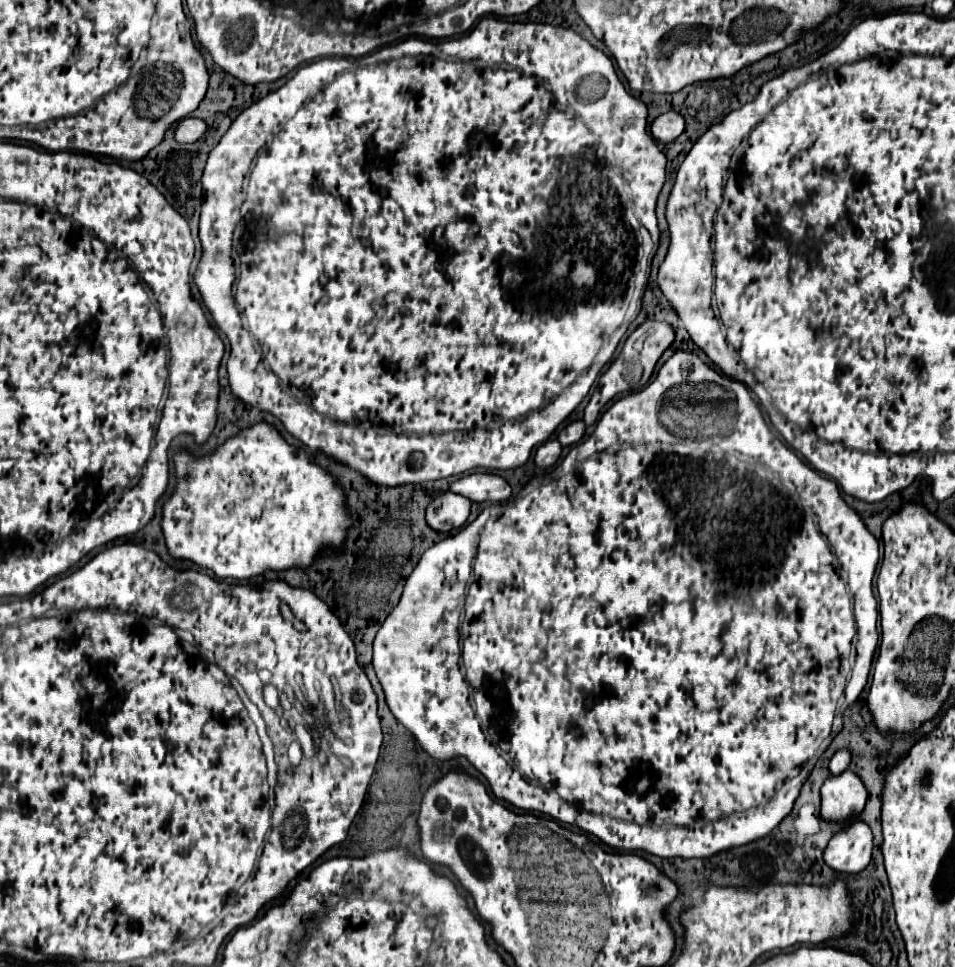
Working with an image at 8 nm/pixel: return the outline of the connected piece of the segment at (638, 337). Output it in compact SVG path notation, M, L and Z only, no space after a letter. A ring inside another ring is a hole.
M653 320L643 322L643 324L625 340L621 354L611 362L611 366L607 368L607 372L599 378L599 384L597 384L597 388L595 388L595 394L591 396L591 400L589 400L587 408L585 408L585 418L583 418L585 424L587 424L587 426L595 424L595 420L599 418L603 406L605 406L607 402L611 402L615 396L641 390L641 388L649 382L649 378L651 378L651 374L653 374L653 370L655 370L657 360L659 360L661 354L673 344L673 340L675 340L675 332L673 332L673 328L671 328L667 322L653 322Z

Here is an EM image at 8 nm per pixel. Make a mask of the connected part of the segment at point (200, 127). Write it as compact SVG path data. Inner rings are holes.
M183 118L179 122L179 126L175 128L175 140L179 144L187 144L187 142L195 142L203 136L203 132L207 130L207 124L199 118Z

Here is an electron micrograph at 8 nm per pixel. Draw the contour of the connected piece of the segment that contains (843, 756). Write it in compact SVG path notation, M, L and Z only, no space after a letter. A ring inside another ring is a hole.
M839 750L839 752L831 758L831 762L829 762L829 770L831 770L831 774L837 776L837 774L845 772L845 770L849 768L849 762L851 762L851 754L849 754L847 750Z

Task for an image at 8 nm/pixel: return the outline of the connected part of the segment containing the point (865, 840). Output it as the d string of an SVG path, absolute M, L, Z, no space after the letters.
M859 820L847 824L845 830L835 834L825 848L823 860L829 868L845 874L859 874L871 862L873 850L873 836L869 826Z

